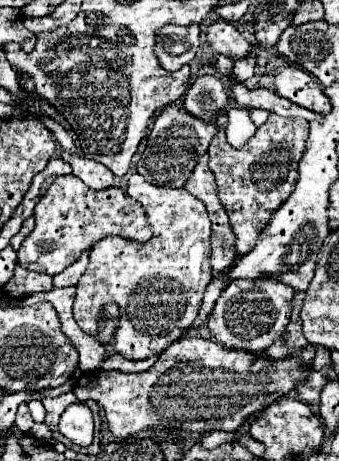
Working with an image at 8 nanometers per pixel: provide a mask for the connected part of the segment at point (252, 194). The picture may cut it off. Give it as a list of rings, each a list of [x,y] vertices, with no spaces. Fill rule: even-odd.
[[[269,114],[269,120],[261,128],[257,128],[255,136],[239,150],[227,144],[225,122],[225,116],[219,118],[219,132],[209,144],[209,168],[217,180],[219,200],[229,214],[233,232],[237,234],[235,250],[239,250],[239,256],[243,256],[255,248],[263,228],[295,188],[297,162],[303,154],[309,122],[301,118],[283,118]]]

